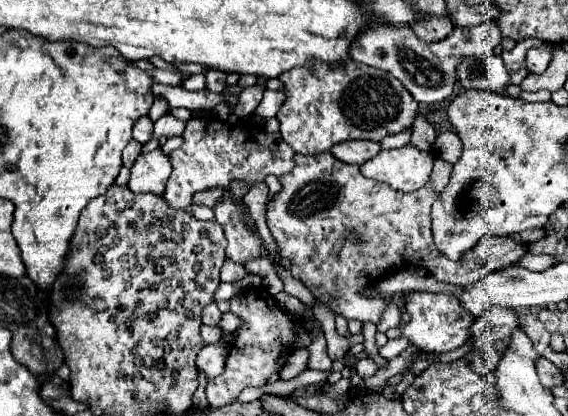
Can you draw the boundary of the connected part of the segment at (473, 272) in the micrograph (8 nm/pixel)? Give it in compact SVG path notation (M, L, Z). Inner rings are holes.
M329 151L315 157L297 153L291 173L279 179L281 191L273 201L267 201L265 217L277 243L277 253L291 259L293 277L301 279L333 313L373 323L379 323L385 303L361 297L359 289L371 287L387 271L423 267L439 281L471 285L495 269L515 265L527 249L507 237L483 239L481 251L471 251L461 261L449 261L437 251L431 235L431 205L445 189L451 169L451 163L435 157L431 181L415 193L401 193L363 177L359 165L337 161ZM309 239L313 239L315 251L311 251Z

